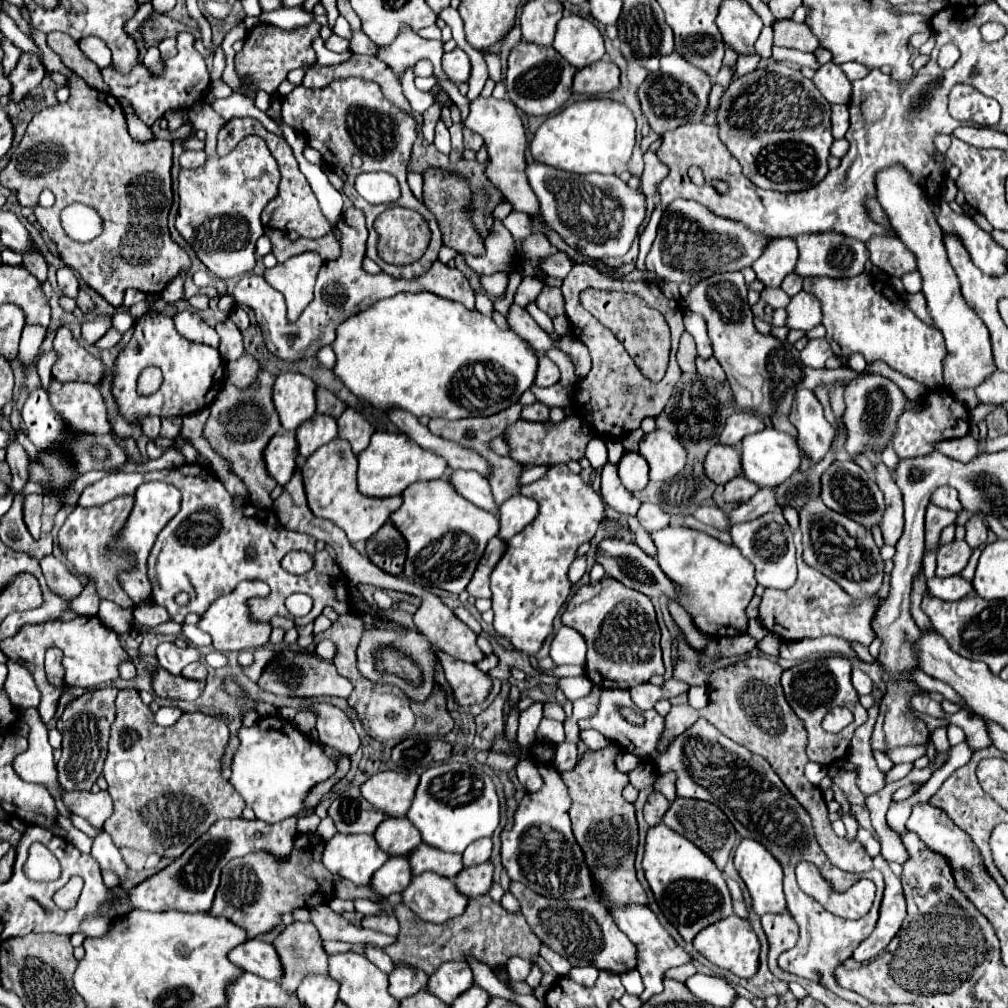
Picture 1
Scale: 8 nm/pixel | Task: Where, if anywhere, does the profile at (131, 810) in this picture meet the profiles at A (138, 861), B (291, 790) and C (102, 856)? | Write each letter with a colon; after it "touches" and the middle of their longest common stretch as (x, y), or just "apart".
A: touches (134, 848)
B: touches (238, 792)
C: touches (111, 837)

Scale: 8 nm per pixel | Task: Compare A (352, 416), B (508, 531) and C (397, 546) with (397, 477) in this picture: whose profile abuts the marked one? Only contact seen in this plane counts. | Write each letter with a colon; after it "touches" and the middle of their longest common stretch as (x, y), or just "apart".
A: touches (369, 441)
B: apart
C: apart

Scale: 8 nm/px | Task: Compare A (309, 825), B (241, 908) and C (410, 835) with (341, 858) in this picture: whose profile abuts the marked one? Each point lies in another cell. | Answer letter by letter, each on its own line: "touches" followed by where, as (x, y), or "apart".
A: apart
B: touches (327, 868)
C: touches (379, 847)

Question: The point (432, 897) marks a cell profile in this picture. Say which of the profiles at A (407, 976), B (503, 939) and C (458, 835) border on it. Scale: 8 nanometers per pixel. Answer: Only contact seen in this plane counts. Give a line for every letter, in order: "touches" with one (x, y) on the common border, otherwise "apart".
A: apart
B: touches (430, 921)
C: apart

